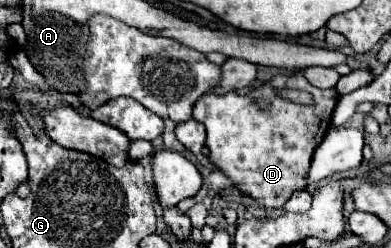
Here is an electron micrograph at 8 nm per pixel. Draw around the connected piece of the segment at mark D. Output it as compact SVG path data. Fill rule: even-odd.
M301 73L293 75L275 75L265 83L265 109L257 107L253 95L215 95L205 93L197 99L193 107L193 119L201 121L207 129L207 149L209 161L225 173L225 177L245 195L253 197L263 207L281 209L281 205L291 197L293 191L305 189L305 173L309 169L309 161L313 157L315 147L323 141L325 131L331 125L331 113L339 101L339 93L335 89L317 89L313 87ZM275 89L303 89L313 91L315 97L313 107L303 107L291 103L287 99L277 97ZM327 109L327 119L325 119Z

